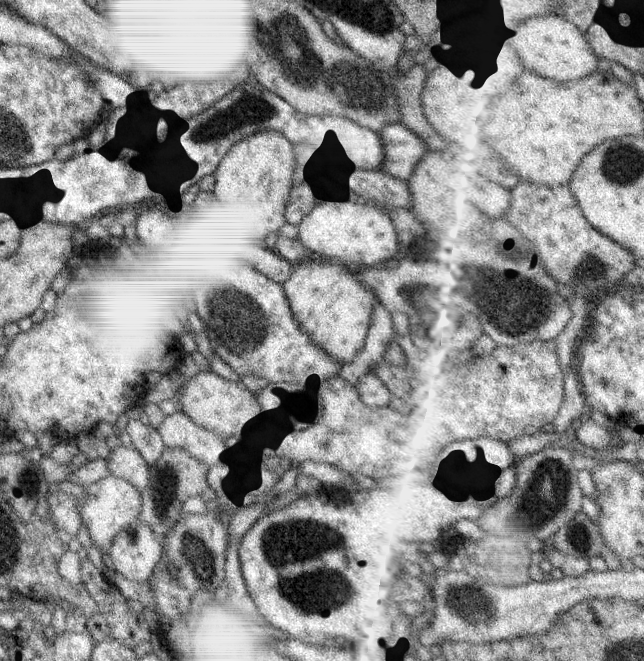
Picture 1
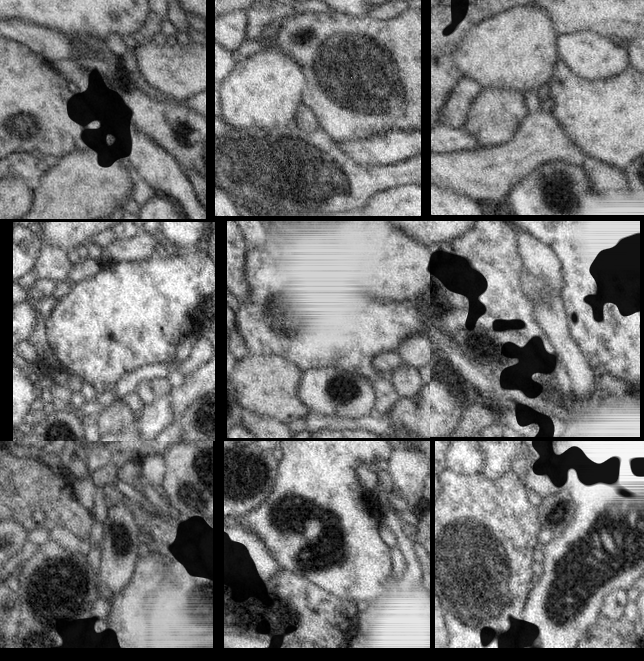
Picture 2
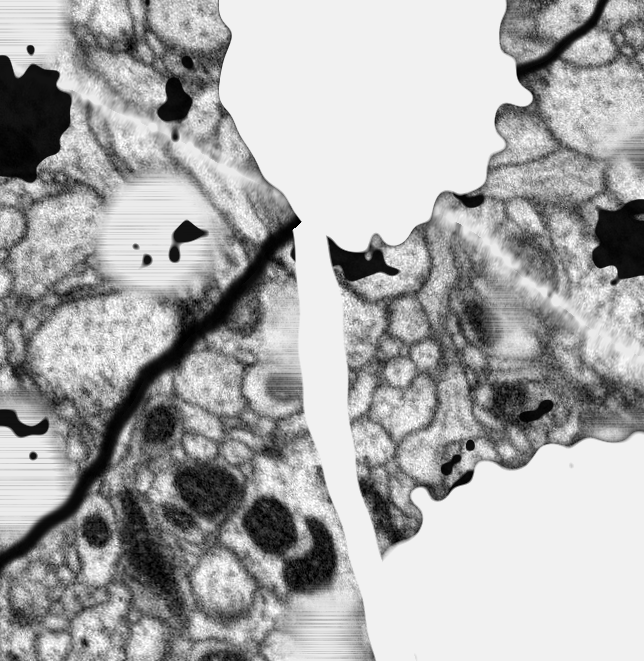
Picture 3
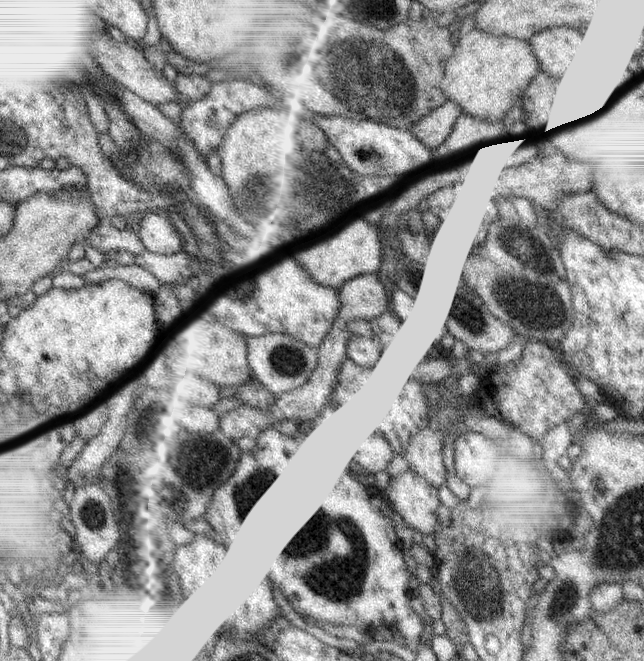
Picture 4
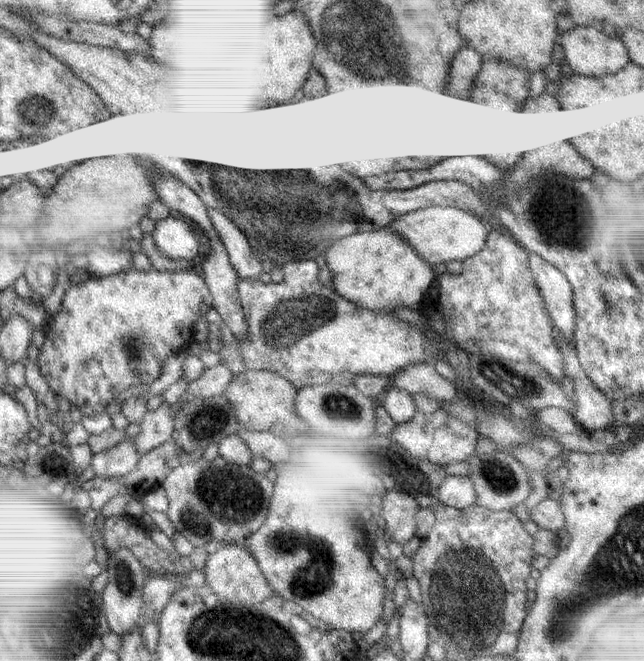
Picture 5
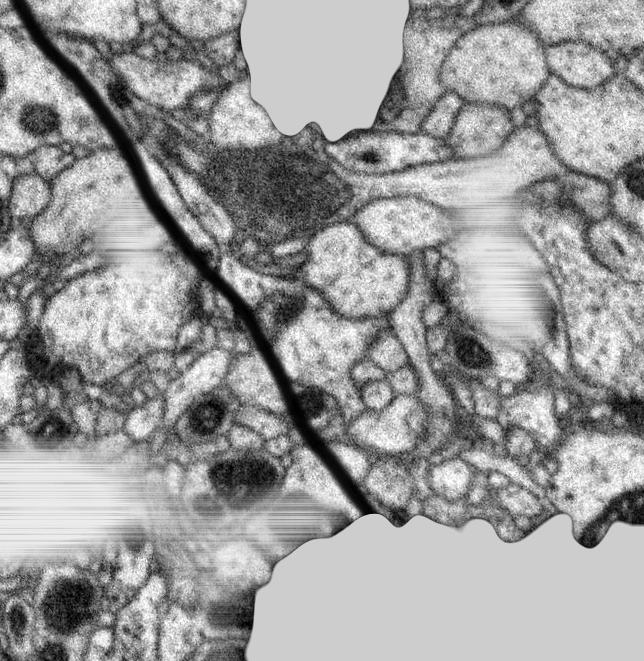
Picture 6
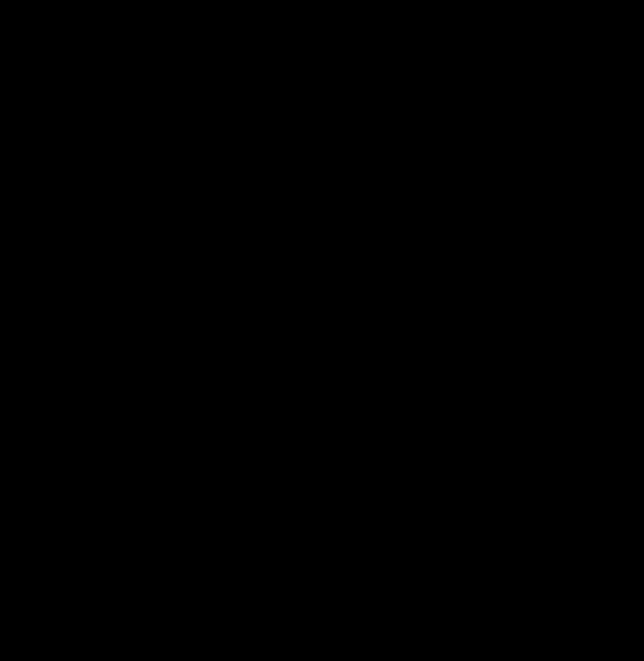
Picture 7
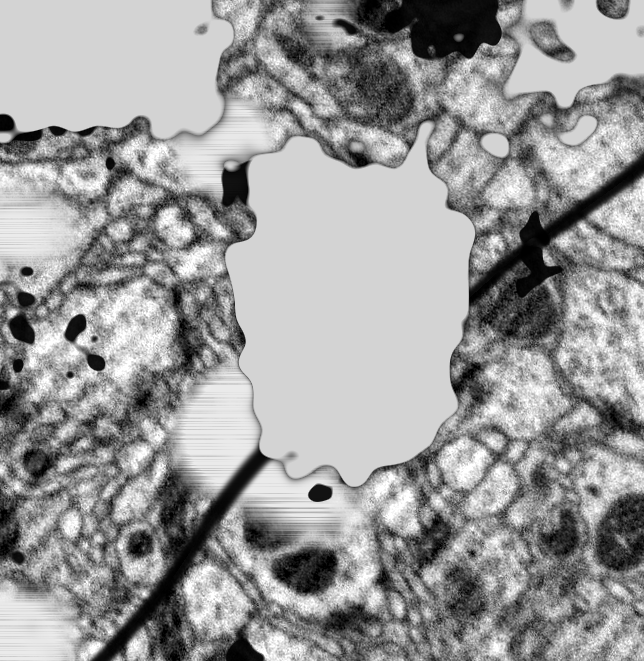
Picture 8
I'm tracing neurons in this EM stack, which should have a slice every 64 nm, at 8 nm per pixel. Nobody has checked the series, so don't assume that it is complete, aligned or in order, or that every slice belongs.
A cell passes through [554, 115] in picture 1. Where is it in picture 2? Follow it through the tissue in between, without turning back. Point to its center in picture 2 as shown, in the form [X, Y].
[617, 119]

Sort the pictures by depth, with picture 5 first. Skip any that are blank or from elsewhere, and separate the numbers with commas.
5, 2, 6, 3, 4, 8, 1

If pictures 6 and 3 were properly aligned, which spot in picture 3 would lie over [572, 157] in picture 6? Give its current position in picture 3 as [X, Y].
[580, 132]

